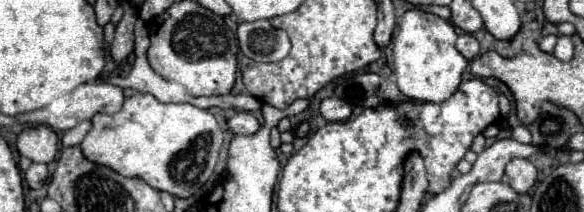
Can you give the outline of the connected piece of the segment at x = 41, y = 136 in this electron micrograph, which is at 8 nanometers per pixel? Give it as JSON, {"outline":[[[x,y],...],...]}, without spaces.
{"outline":[[[29,126],[17,138],[17,150],[33,162],[49,164],[58,152],[59,136],[49,126]]]}

